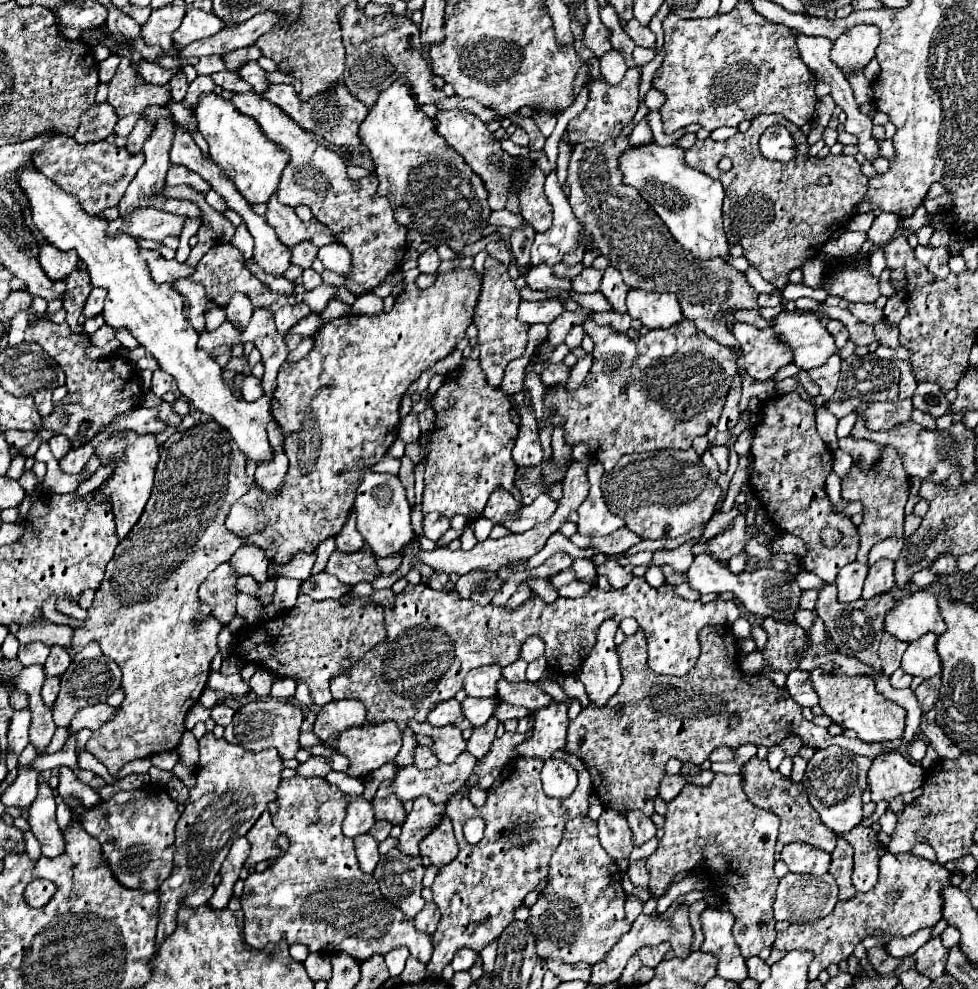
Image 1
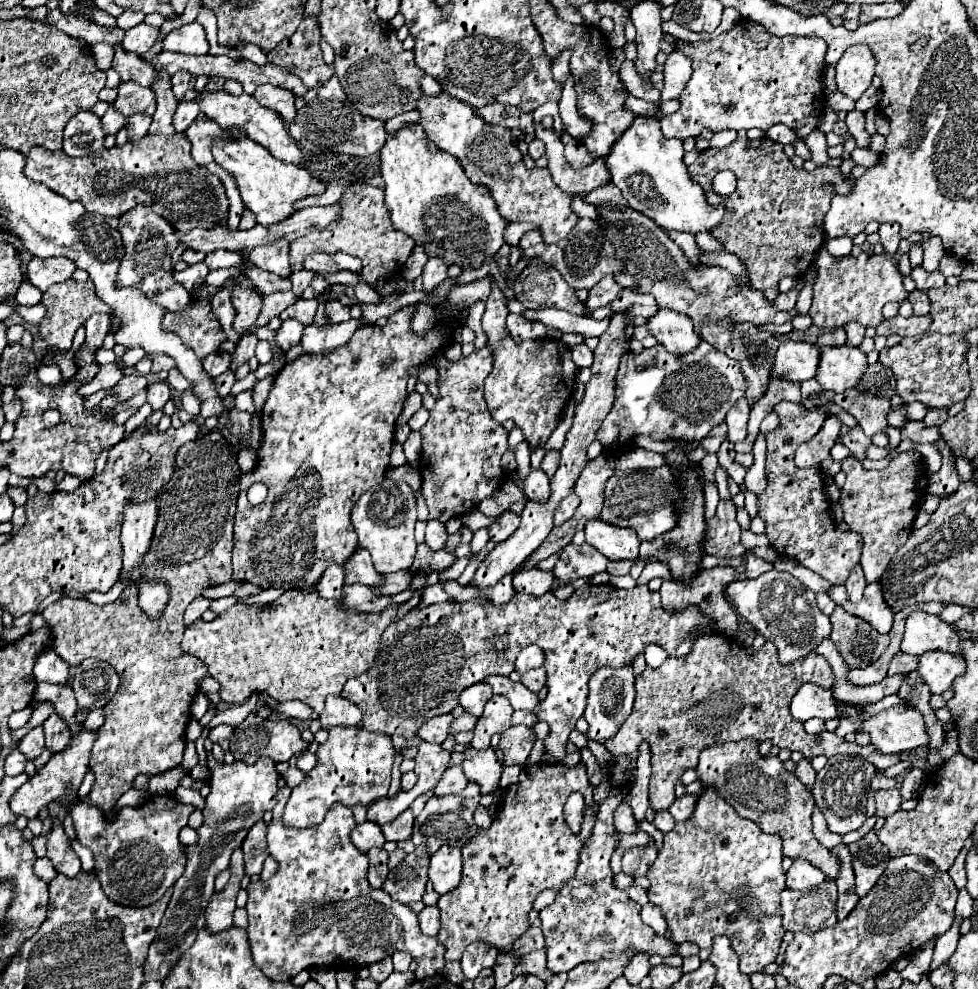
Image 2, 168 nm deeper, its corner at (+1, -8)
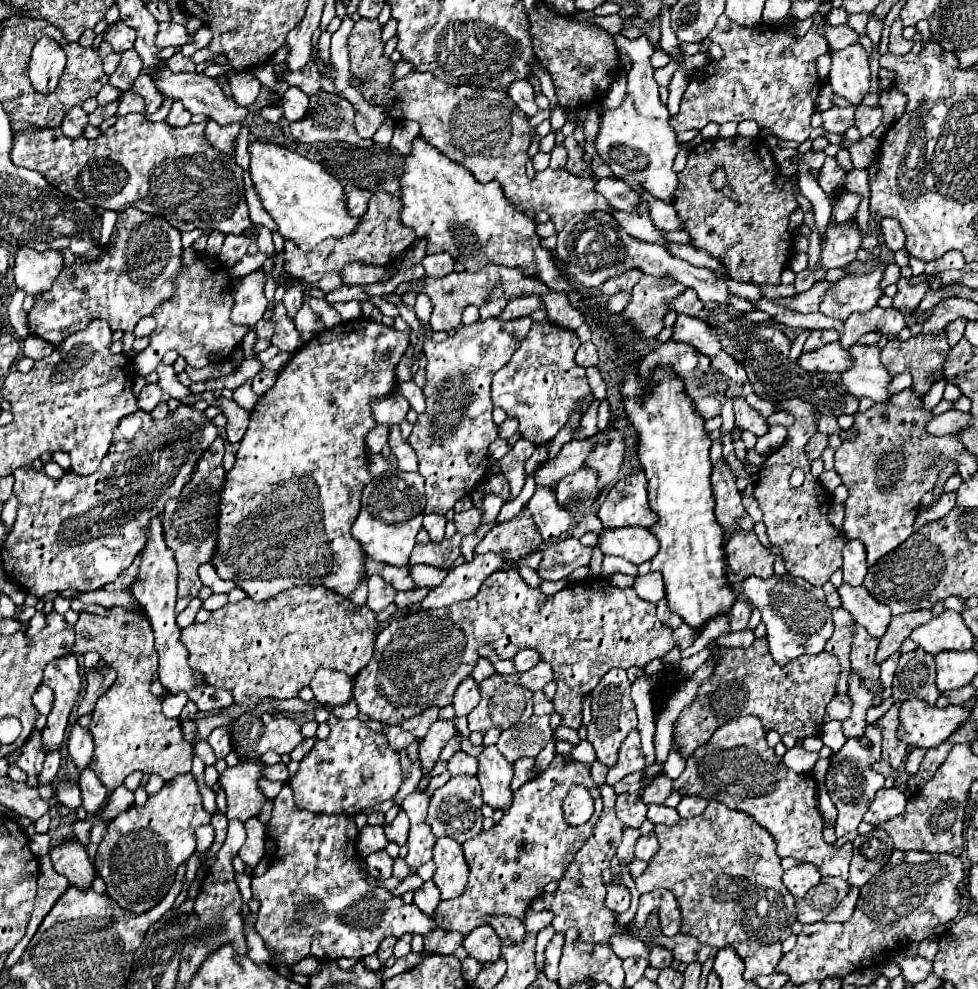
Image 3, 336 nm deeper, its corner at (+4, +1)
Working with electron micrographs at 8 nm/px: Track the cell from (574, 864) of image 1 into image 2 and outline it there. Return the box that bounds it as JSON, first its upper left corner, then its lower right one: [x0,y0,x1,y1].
[540,788,678,972]

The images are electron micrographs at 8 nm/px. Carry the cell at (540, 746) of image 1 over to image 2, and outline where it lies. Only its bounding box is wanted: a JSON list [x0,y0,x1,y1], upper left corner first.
[342,584,714,760]

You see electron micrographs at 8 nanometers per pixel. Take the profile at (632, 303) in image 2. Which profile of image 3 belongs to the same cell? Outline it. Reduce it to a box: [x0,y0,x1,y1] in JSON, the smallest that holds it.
[669,289,859,415]

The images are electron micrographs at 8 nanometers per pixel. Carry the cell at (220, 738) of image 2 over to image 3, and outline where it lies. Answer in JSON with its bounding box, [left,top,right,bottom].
[209,727,231,757]

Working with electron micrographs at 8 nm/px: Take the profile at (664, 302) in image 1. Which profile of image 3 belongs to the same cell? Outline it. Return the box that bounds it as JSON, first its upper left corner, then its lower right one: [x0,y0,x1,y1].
[671,313,721,355]

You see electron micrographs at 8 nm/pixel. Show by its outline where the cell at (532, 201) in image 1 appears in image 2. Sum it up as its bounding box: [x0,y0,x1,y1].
[416,92,578,244]

